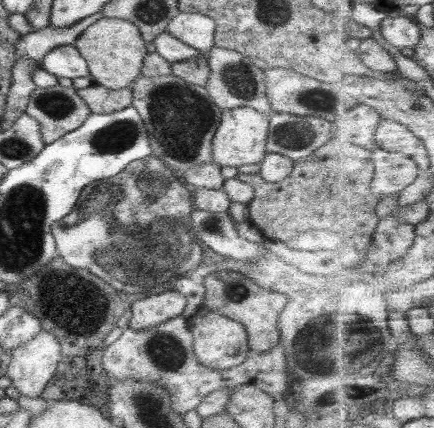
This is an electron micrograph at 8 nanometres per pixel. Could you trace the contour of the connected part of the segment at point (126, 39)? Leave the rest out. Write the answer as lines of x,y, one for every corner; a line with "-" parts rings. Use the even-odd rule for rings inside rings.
102,16
87,26
72,44
78,48
87,61
89,73
94,83
108,89
128,88
141,75
146,49
144,38
134,23
120,18

